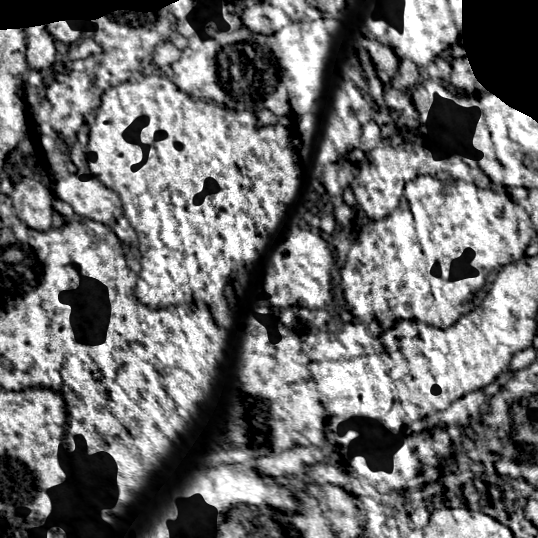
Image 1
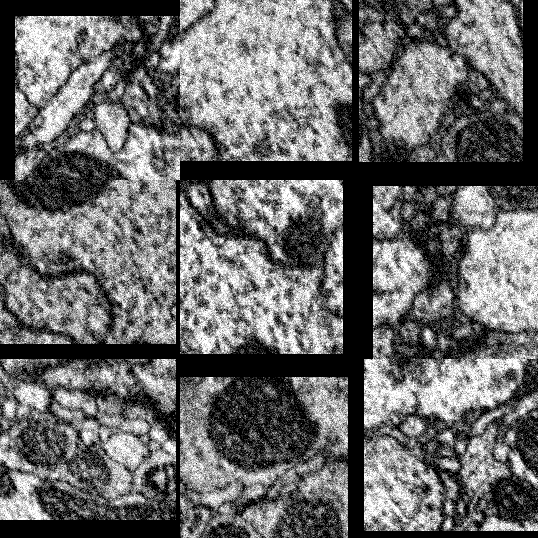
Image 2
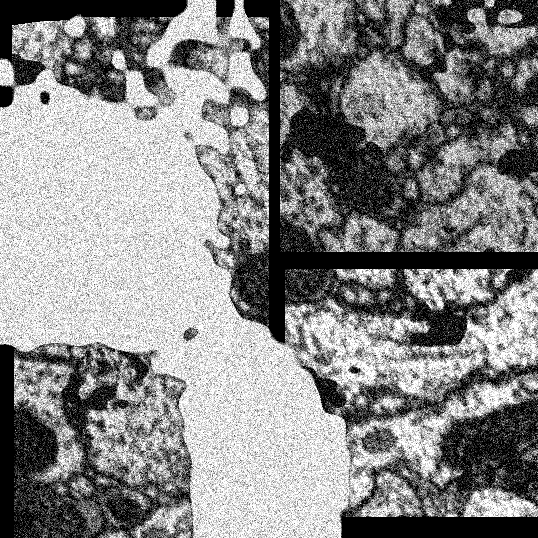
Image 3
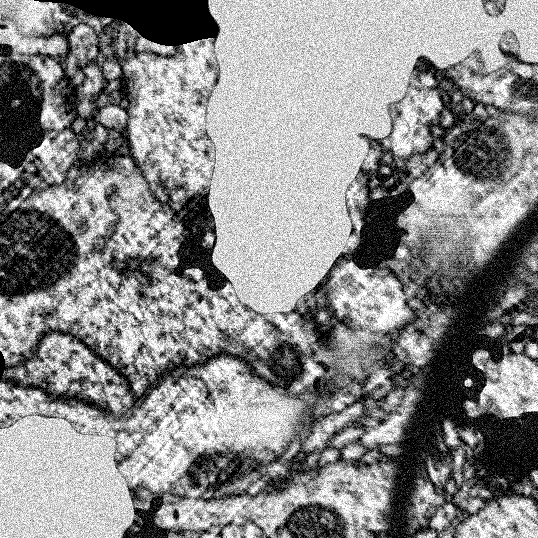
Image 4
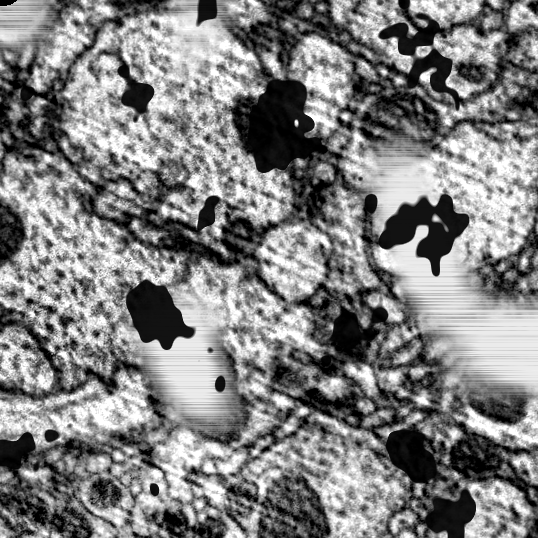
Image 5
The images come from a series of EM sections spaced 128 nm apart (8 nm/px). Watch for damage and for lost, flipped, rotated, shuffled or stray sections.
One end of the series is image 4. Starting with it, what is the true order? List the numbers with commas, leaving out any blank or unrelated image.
4, 5, 2, 1, 3

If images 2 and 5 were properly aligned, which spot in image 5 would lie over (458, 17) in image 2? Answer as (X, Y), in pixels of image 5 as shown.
(343, 5)

